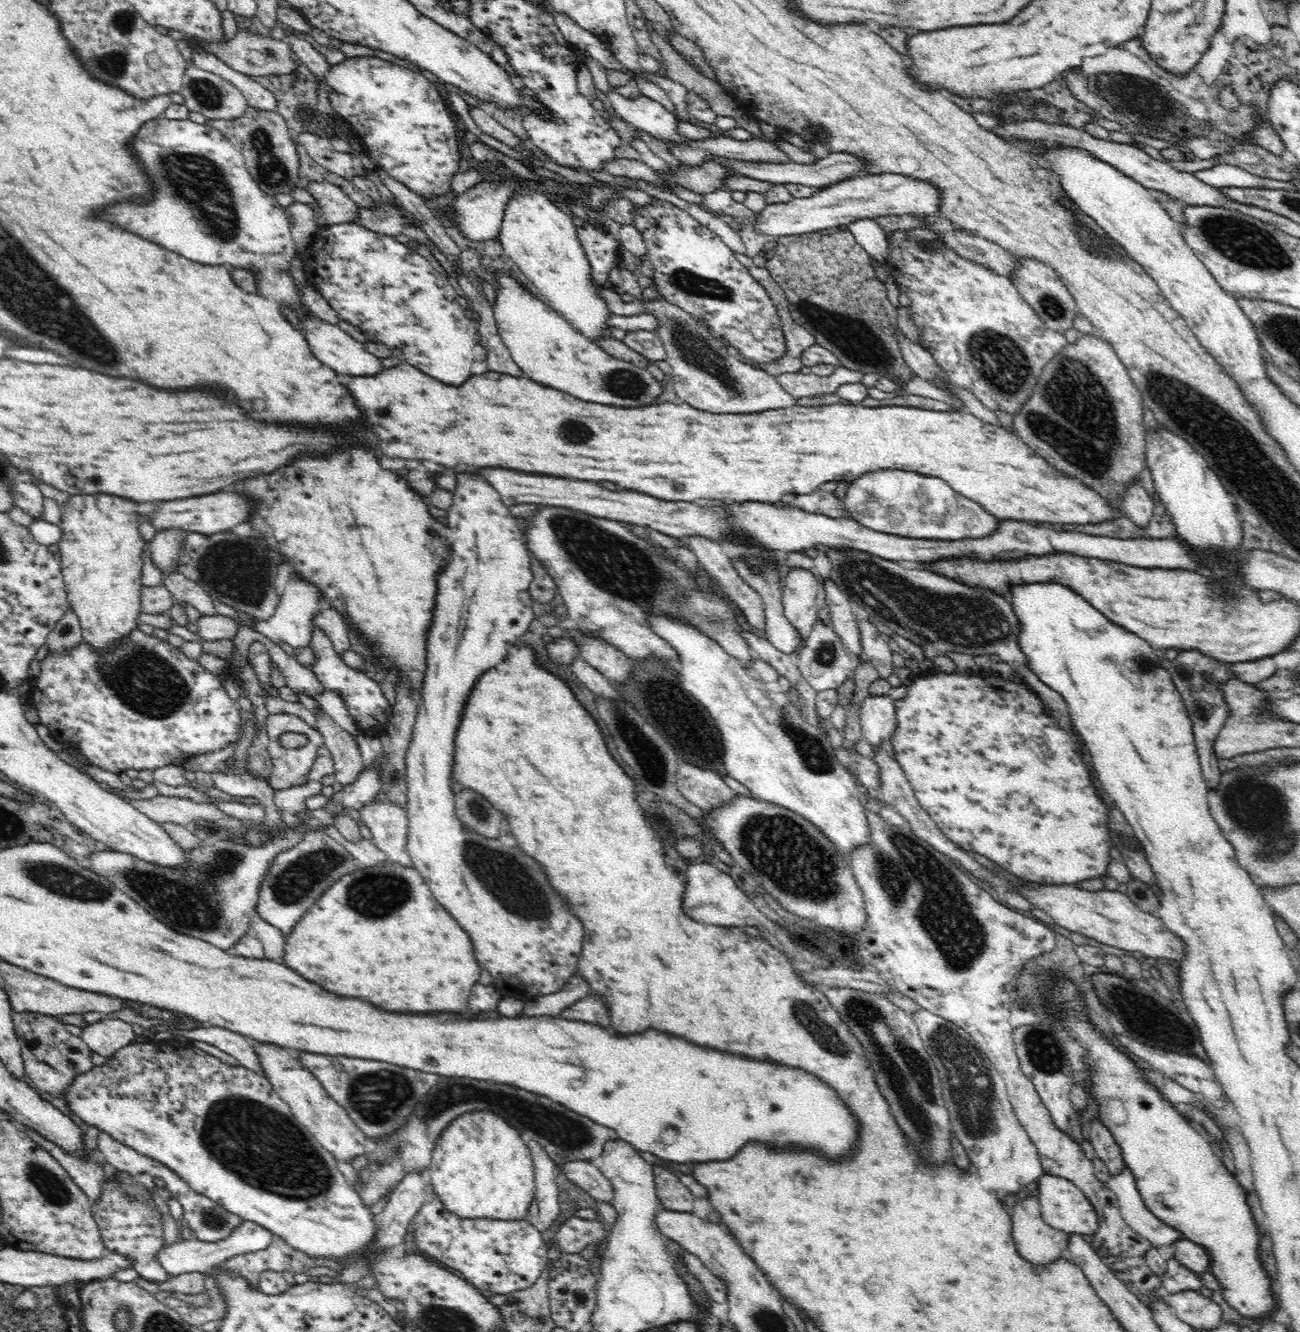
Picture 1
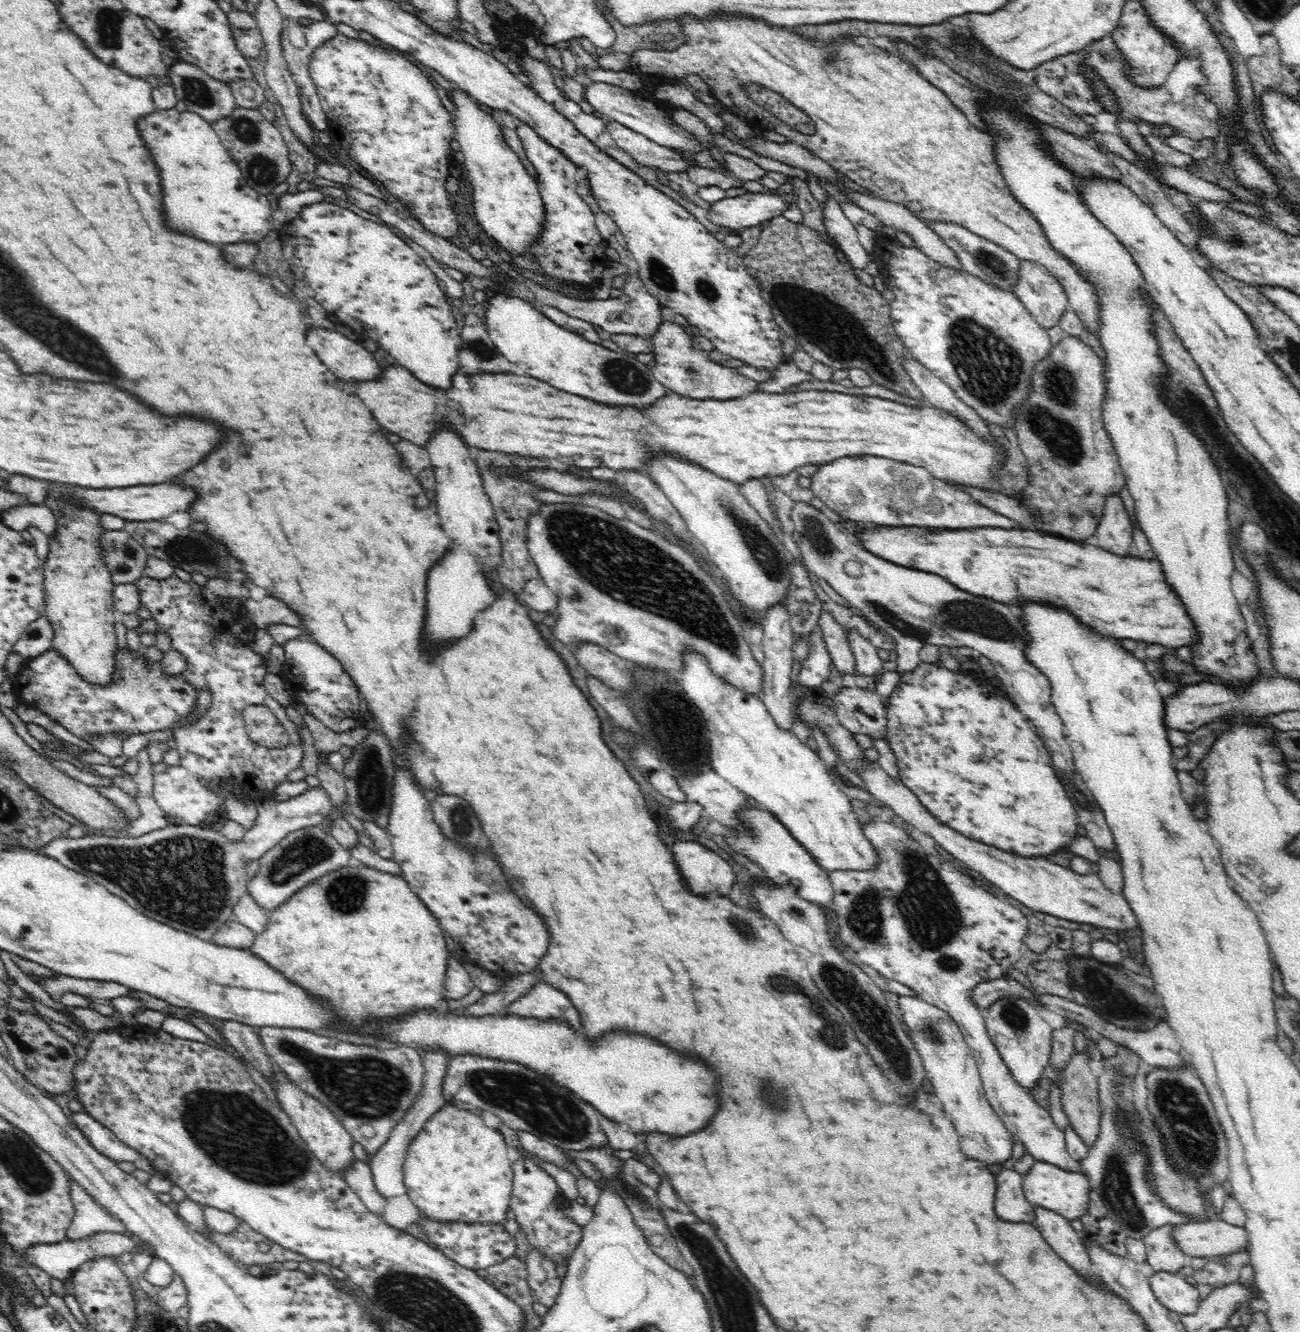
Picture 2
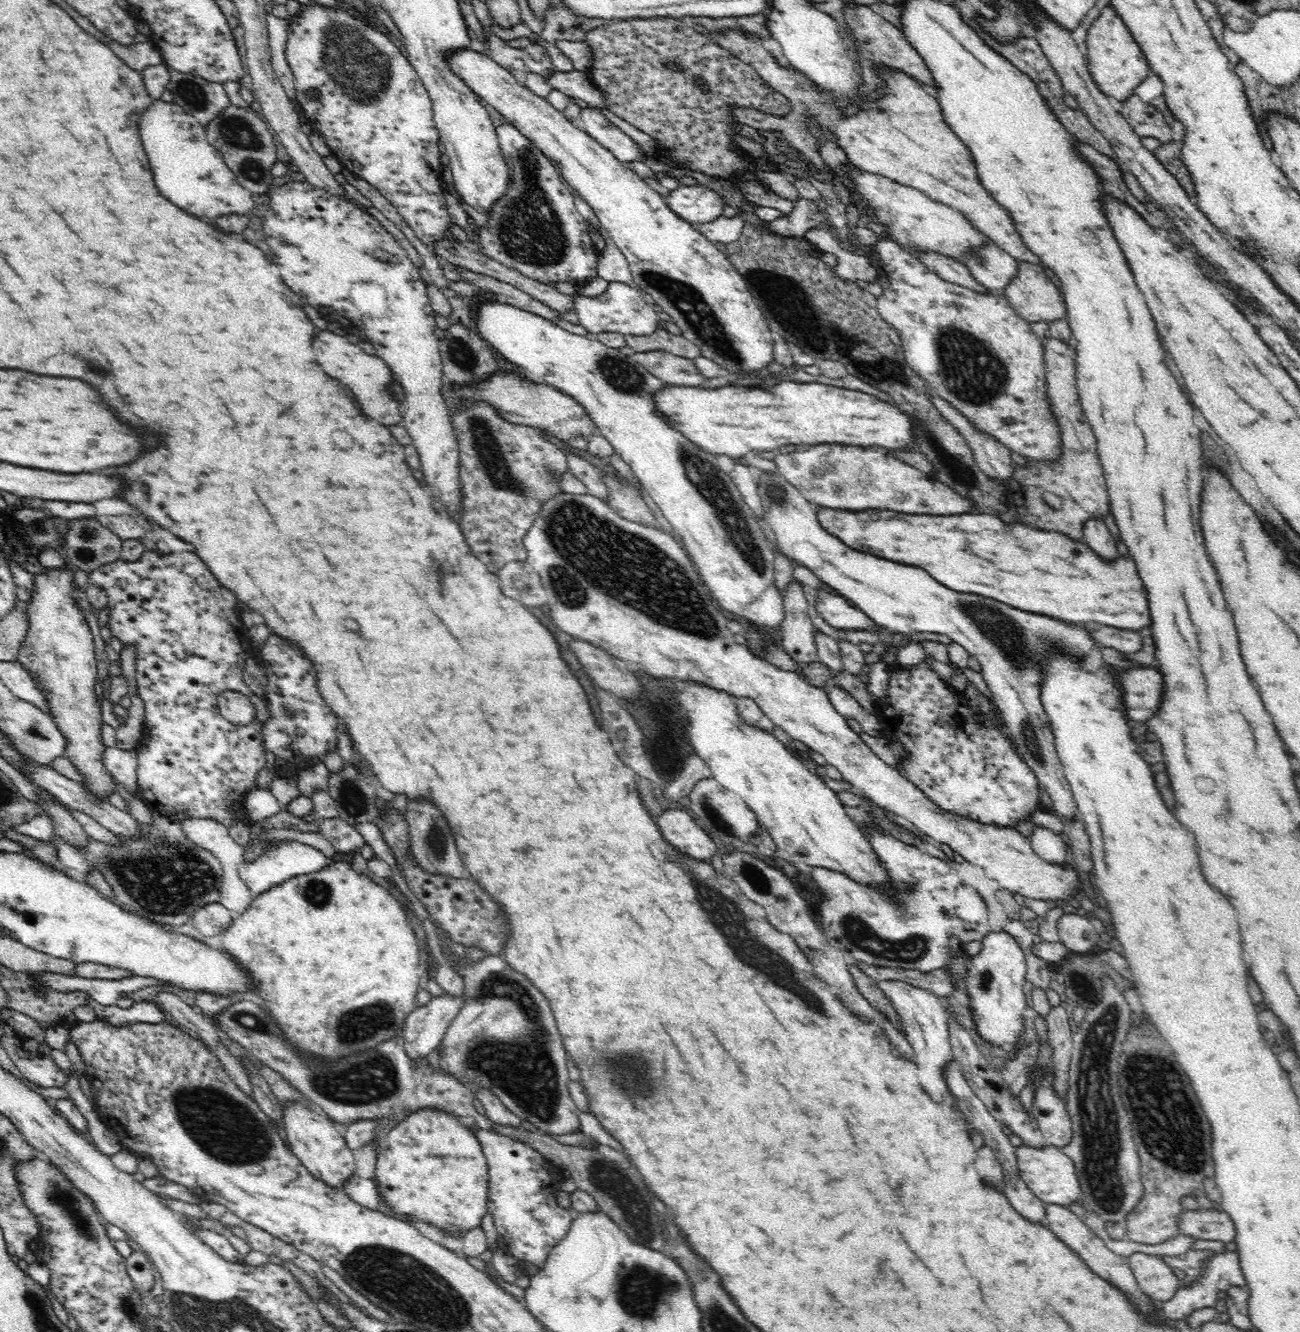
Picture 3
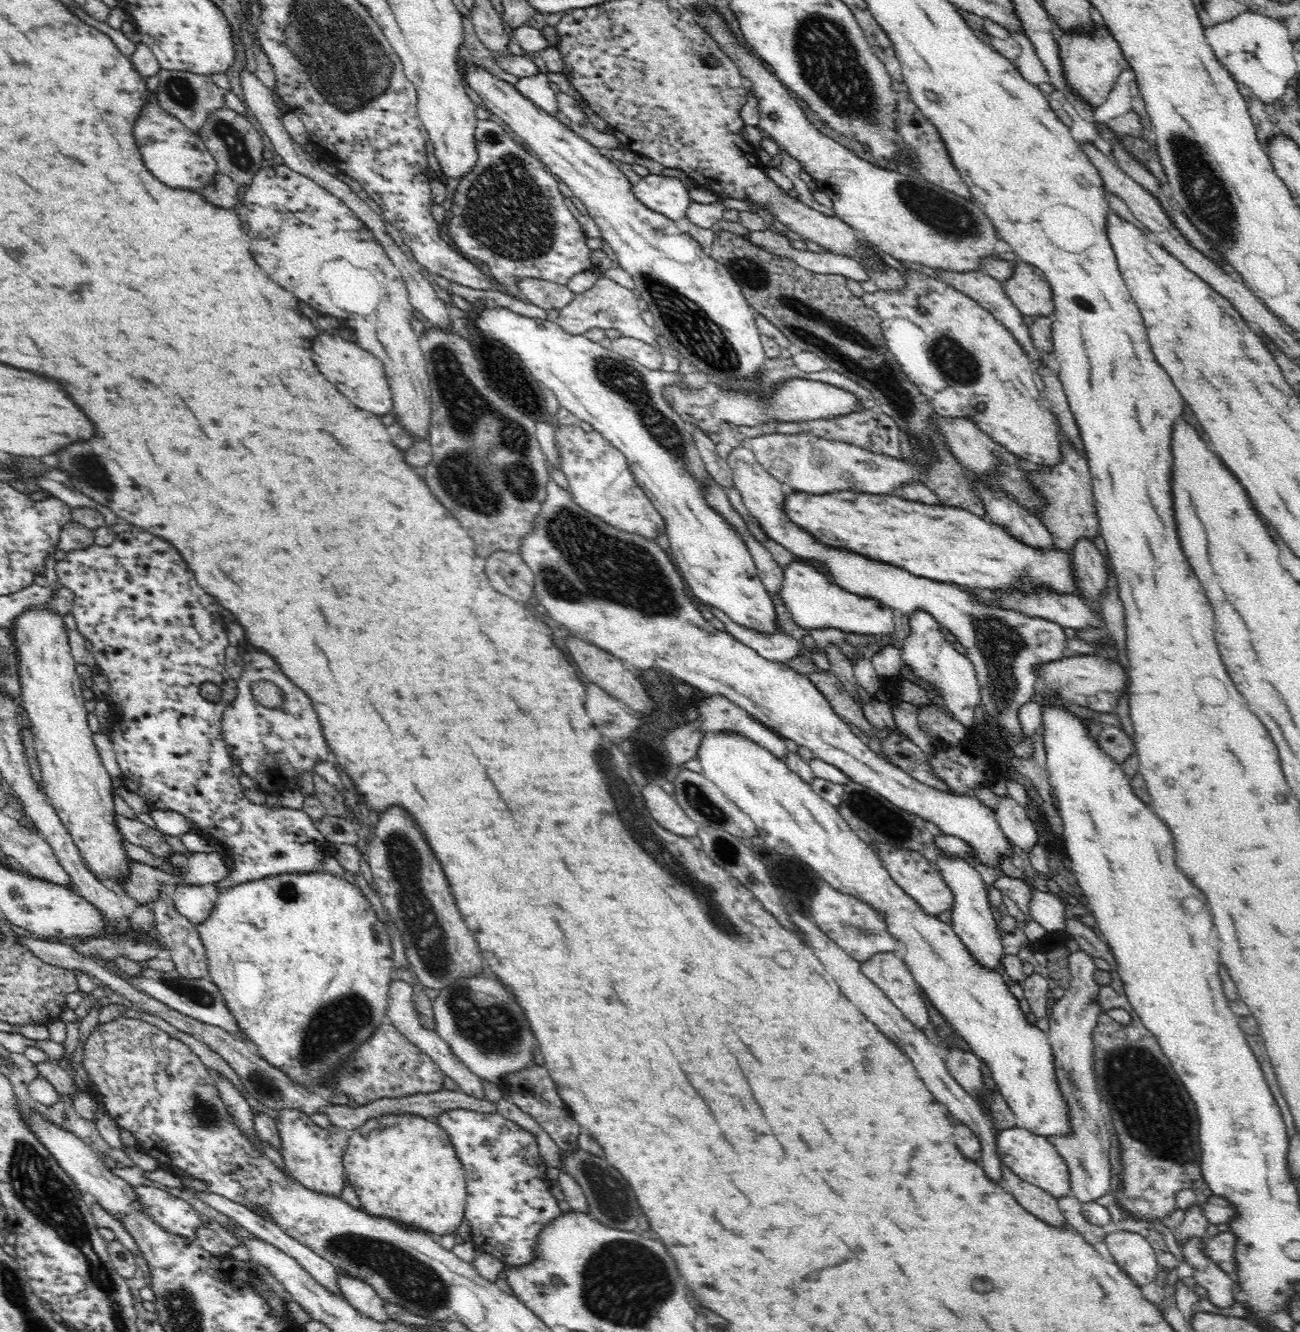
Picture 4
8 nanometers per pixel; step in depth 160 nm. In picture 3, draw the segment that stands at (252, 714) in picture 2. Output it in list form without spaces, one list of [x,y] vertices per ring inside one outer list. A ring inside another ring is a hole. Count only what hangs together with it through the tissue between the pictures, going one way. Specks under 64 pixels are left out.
[[[224,692],[224,694],[220,694],[218,696],[218,704],[220,704],[220,712],[222,712],[222,716],[226,718],[226,720],[230,720],[232,724],[256,724],[258,722],[258,718],[256,718],[256,710],[262,710],[260,708],[254,708],[254,702],[248,700],[248,696],[242,693],[237,692]]]

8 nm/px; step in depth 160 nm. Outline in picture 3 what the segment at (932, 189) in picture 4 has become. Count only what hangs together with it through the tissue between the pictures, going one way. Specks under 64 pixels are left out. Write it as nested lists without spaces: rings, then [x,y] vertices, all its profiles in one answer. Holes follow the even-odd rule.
[[[854,171],[853,180],[856,180],[858,190],[864,194],[872,210],[876,210],[878,222],[886,226],[886,232],[890,232],[894,243],[903,248],[930,250],[963,261],[966,252],[974,251],[980,244],[990,243],[988,237],[984,237],[966,216],[930,199],[930,196],[918,189],[896,183],[888,177],[872,176],[868,171]]]

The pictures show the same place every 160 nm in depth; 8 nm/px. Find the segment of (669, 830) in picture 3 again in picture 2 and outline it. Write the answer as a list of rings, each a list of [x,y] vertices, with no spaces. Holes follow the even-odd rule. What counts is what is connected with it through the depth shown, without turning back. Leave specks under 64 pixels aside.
[[[686,840],[676,842],[673,852],[678,866],[682,872],[686,872],[686,880],[690,880],[694,888],[704,888],[729,899],[733,887],[738,883],[732,866],[723,859],[722,854]]]

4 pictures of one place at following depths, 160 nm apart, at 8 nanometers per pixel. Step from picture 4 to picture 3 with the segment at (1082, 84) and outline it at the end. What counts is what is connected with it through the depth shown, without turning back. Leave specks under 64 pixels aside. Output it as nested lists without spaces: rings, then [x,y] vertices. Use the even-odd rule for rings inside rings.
[[[1114,8],[1102,9],[1100,17],[1096,18],[1089,28],[1087,44],[1090,75],[1106,96],[1114,96],[1124,101],[1126,97],[1134,94],[1134,89],[1152,73],[1144,51]]]

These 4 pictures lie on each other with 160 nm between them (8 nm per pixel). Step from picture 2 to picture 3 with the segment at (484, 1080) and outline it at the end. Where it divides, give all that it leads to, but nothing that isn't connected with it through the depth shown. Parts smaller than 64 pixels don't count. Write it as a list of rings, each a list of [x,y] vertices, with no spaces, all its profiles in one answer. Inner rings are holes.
[[[450,956],[448,960],[464,979],[462,997],[467,1003],[442,1039],[443,1070],[473,1093],[488,1090],[522,1122],[534,1124],[547,1135],[583,1133],[580,1111],[568,1090],[568,1052],[544,994],[502,958],[468,961]]]

